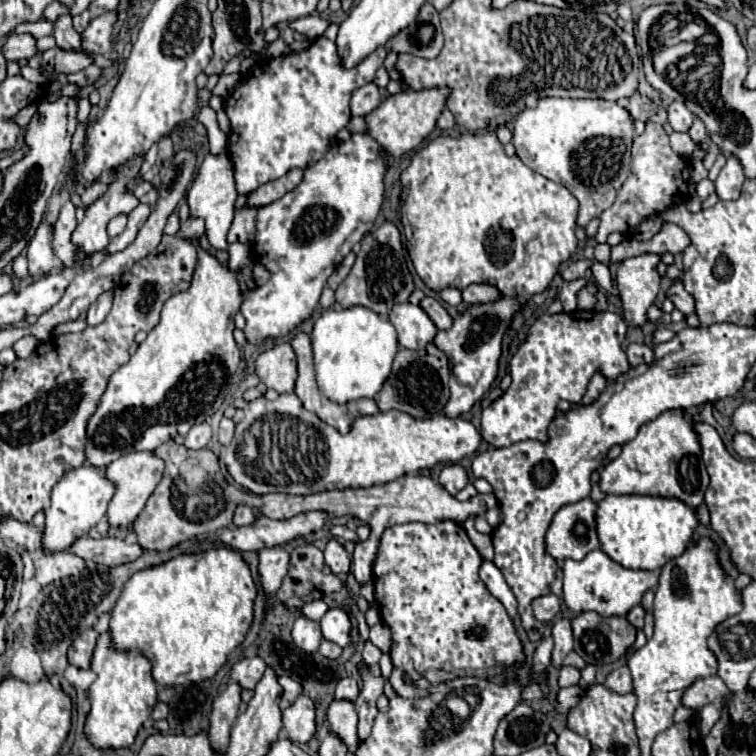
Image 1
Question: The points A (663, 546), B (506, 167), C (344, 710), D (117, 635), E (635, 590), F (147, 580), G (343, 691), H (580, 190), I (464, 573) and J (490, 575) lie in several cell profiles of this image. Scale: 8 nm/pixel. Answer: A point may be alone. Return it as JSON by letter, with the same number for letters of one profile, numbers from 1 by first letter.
{"A":1,"B":2,"C":3,"D":4,"E":5,"F":4,"G":6,"H":7,"I":8,"J":9}

